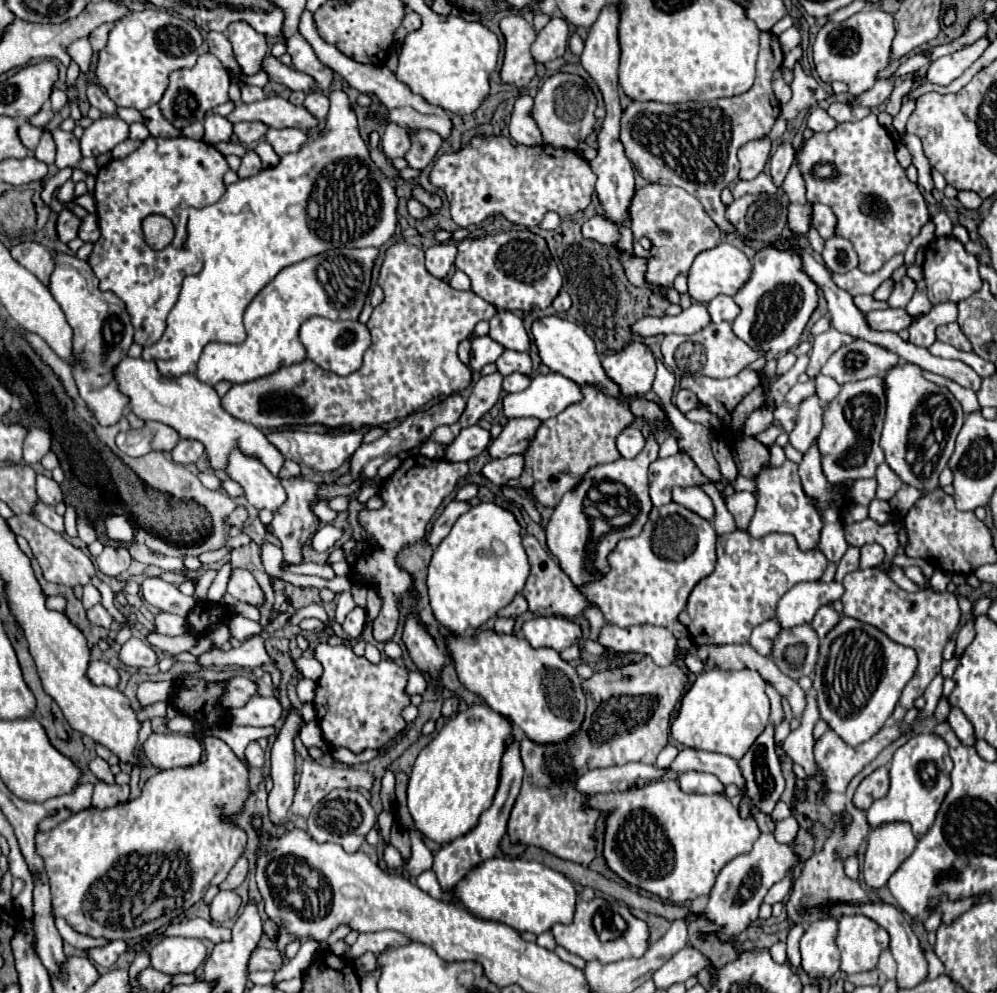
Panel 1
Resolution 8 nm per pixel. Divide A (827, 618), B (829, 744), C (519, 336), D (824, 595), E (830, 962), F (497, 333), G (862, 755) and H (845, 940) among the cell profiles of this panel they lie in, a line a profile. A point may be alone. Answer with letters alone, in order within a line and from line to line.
A
B G
C F
D
E
H

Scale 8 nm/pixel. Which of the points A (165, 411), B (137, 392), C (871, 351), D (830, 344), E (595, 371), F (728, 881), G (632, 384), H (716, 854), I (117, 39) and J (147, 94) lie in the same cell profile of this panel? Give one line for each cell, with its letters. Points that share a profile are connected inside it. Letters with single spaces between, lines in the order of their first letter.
A B
C
D
E
F
G
H
I J

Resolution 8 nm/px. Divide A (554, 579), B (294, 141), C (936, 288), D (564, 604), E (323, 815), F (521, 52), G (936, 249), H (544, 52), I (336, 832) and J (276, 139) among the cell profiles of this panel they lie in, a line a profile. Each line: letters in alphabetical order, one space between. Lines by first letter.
A D
B J
C G
E I
F
H

